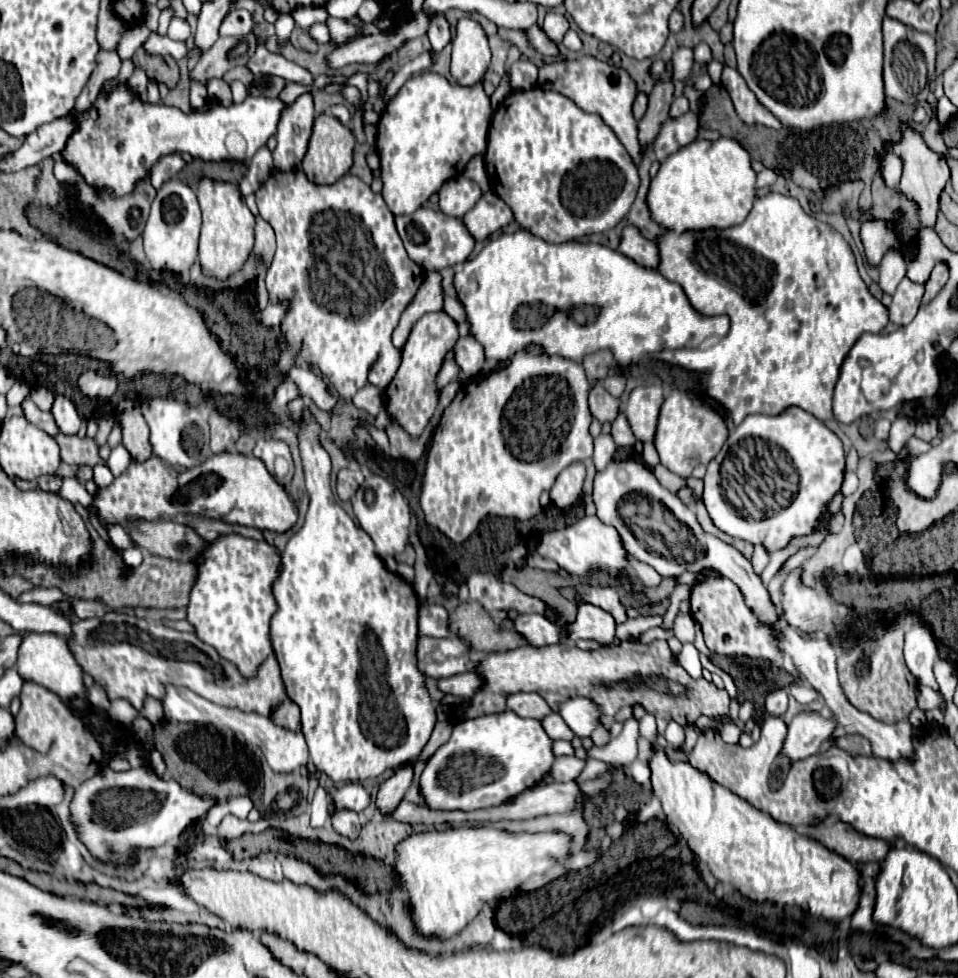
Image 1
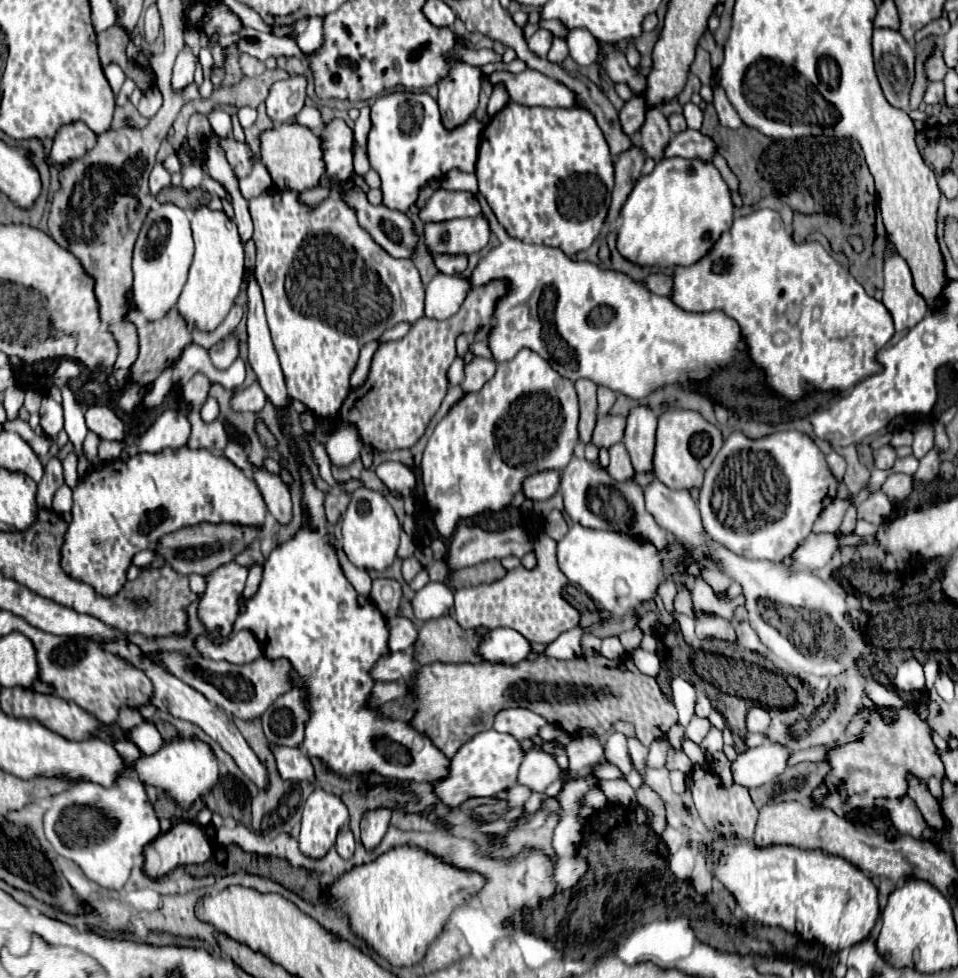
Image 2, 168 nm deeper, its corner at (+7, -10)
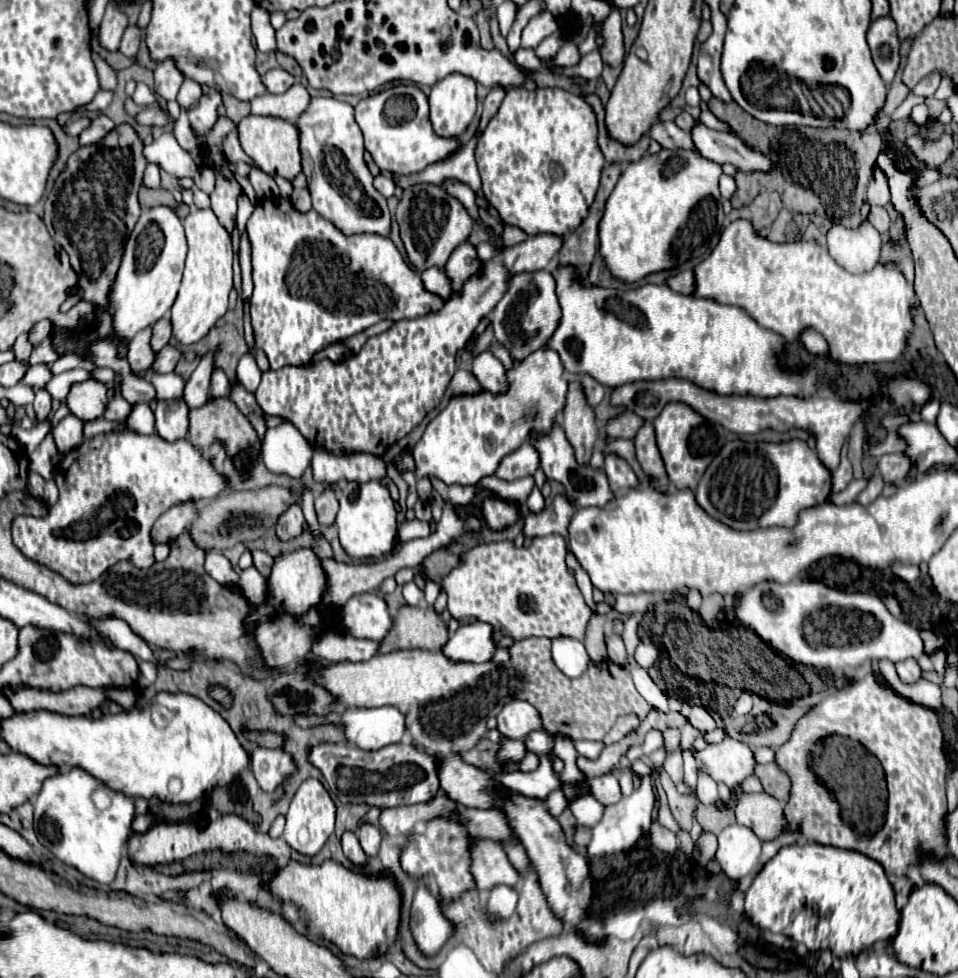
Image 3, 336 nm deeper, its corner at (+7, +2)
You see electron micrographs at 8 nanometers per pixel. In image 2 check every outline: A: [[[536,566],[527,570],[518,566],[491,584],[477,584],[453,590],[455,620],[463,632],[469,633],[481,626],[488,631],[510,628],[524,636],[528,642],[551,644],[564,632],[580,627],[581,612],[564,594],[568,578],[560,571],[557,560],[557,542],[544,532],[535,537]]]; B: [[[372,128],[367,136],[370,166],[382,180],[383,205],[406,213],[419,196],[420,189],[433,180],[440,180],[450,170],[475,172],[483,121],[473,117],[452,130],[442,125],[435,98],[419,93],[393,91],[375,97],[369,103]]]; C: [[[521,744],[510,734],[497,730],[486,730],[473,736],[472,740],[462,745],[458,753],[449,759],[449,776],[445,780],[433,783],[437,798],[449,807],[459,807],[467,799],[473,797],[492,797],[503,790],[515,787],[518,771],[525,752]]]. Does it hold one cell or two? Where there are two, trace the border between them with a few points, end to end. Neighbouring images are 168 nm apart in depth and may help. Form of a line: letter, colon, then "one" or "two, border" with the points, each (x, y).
A: one
B: one
C: one

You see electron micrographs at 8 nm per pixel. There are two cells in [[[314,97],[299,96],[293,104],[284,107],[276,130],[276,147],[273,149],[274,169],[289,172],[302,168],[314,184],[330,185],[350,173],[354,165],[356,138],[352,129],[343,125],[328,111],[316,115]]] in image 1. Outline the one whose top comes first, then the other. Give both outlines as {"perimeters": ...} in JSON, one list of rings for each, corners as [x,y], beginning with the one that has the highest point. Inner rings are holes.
{"perimeters":[[[[304,94],[284,107],[276,130],[276,147],[272,151],[274,169],[289,172],[301,168],[316,118],[313,103],[314,97]]],[[[328,111],[316,115],[312,126],[311,139],[308,142],[307,154],[304,154],[301,168],[314,184],[330,185],[338,182],[342,176],[350,173],[354,165],[356,138],[352,129],[343,125],[338,118]]]]}

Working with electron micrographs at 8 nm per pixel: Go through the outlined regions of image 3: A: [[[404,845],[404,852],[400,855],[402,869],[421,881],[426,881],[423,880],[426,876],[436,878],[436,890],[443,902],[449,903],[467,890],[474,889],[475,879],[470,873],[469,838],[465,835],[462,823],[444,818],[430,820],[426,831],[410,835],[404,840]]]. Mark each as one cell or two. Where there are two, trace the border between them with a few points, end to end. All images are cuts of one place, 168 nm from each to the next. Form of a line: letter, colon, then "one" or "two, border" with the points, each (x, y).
A: one

